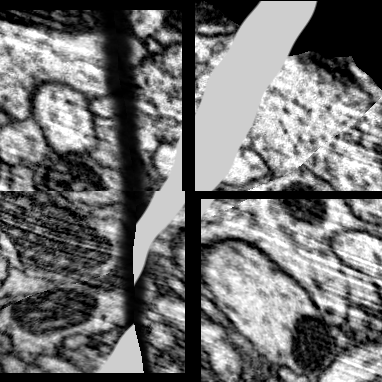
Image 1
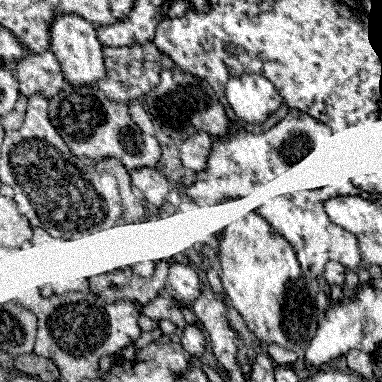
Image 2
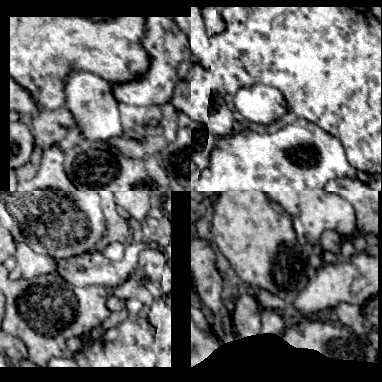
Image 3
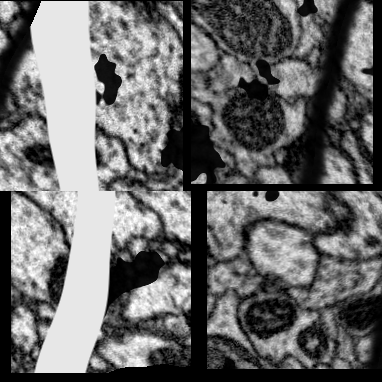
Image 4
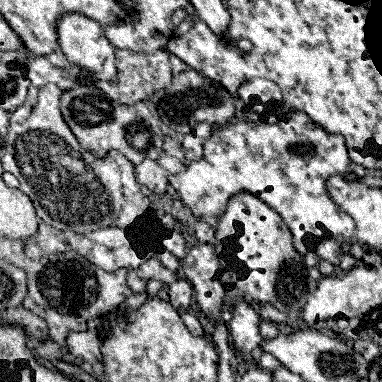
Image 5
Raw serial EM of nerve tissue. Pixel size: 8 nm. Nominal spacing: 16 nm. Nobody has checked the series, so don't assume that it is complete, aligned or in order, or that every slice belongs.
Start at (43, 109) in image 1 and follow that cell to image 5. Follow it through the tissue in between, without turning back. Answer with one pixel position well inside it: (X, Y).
(83, 41)

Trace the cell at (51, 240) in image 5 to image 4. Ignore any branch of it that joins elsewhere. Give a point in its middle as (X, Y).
(235, 74)

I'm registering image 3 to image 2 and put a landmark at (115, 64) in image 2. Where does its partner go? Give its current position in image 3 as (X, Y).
(132, 122)

